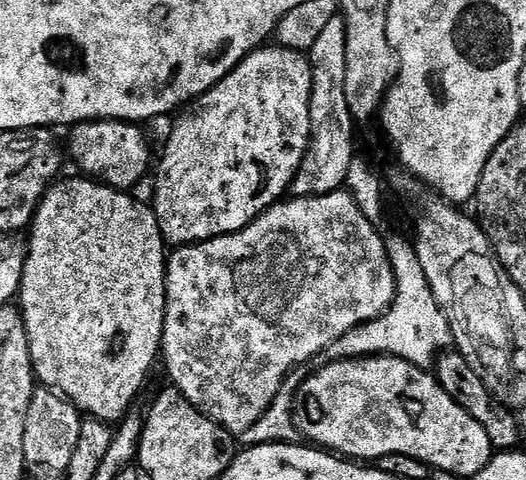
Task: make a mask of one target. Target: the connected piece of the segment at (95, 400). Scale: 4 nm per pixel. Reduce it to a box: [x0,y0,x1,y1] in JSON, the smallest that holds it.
[21,176,169,422]

